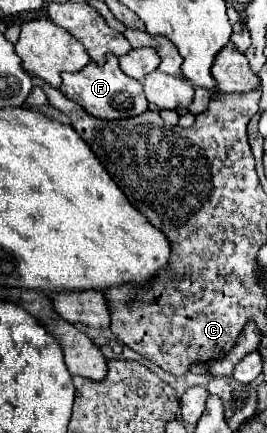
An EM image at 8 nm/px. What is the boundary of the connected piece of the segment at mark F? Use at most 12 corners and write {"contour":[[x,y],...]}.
{"contour":[[118,57],[62,73],[60,91],[106,121],[148,109]]}

